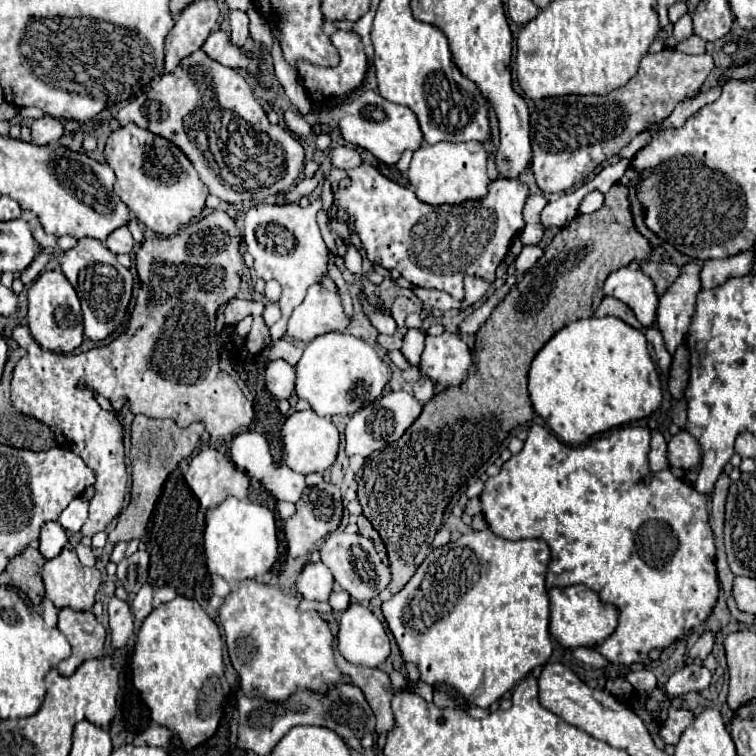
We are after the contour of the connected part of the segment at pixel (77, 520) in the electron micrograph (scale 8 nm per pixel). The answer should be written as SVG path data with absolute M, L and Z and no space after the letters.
M79 496L79 498L75 498L65 510L63 510L63 514L59 516L59 524L67 530L67 532L71 532L71 534L77 534L79 530L81 530L81 526L83 526L83 522L87 520L87 498L85 496Z

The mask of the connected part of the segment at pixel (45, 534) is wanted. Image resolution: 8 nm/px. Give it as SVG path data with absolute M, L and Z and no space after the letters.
M57 522L43 524L41 536L39 536L39 552L41 552L47 560L55 558L55 556L63 550L65 544L67 544L65 530L63 530Z

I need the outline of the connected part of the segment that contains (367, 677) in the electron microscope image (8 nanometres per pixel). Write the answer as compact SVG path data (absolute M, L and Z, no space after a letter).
M335 650L335 660L337 666L351 676L353 684L357 688L361 688L365 700L369 702L375 718L377 718L377 734L385 734L393 728L393 712L391 712L391 684L389 684L389 676L385 672L381 672L379 668L365 668L365 666L357 666L347 662L337 650Z

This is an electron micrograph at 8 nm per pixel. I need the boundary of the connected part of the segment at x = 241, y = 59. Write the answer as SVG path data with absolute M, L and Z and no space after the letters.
M215 30L215 32L209 34L209 38L203 44L203 52L211 60L215 60L215 62L219 62L223 66L245 68L249 72L257 72L257 60L255 58L247 58L247 54L241 48L233 46L231 38L223 30Z

